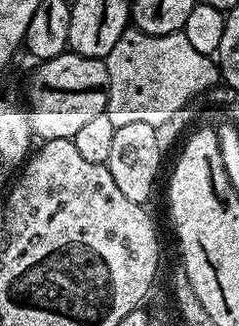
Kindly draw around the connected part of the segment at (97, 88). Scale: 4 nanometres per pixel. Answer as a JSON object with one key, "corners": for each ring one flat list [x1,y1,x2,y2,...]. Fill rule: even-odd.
{"corners":[[72,51,60,53,55,59,42,61,29,77,27,112,34,138,42,142,51,139,72,139,95,115,109,107,109,76,104,60,84,57]]}

